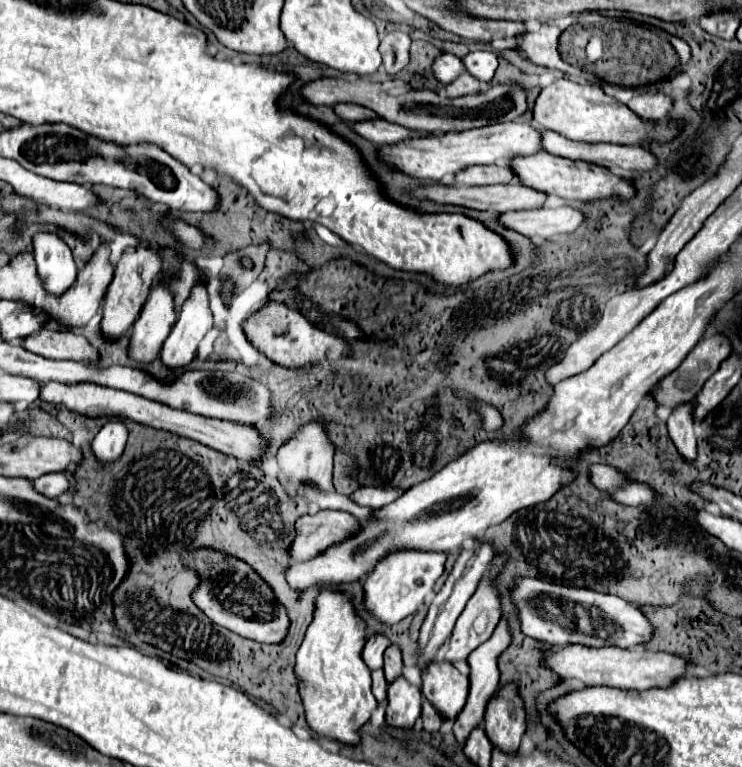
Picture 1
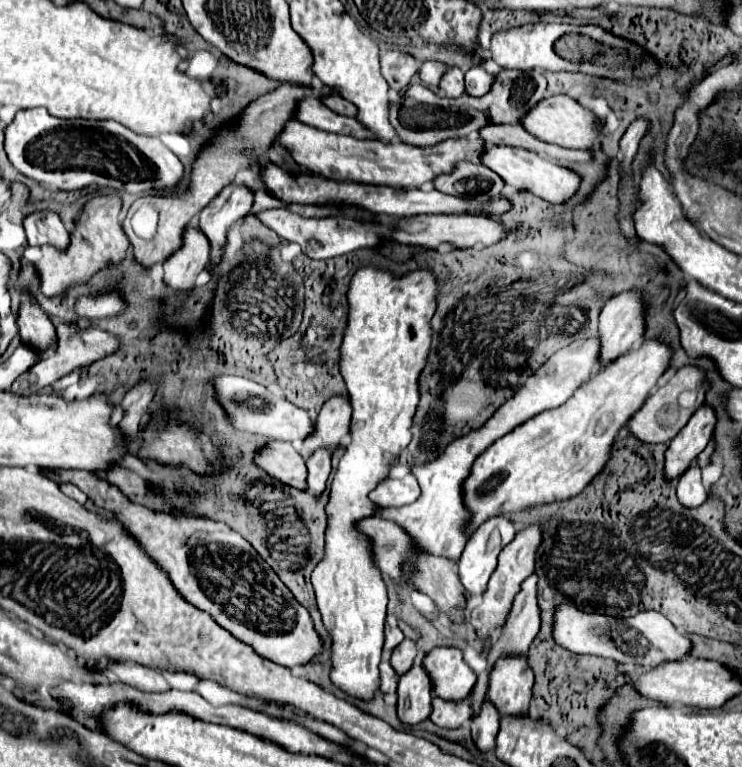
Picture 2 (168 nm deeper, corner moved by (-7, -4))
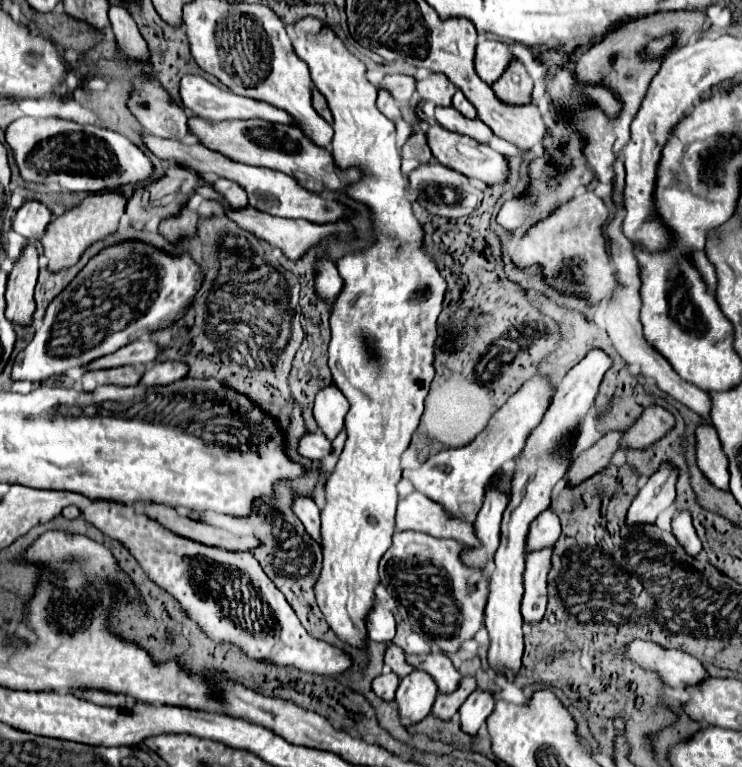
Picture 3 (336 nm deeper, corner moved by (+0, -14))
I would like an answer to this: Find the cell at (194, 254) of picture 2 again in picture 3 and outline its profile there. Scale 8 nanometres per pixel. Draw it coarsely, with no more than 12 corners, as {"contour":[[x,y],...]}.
{"contour":[[188,204],[160,222],[160,234],[172,242],[194,234],[198,212]]}

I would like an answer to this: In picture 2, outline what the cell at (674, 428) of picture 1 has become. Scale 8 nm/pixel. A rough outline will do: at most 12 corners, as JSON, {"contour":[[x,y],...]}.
{"contour":[[689,466],[679,478],[677,496],[687,508],[705,502],[701,468]]}

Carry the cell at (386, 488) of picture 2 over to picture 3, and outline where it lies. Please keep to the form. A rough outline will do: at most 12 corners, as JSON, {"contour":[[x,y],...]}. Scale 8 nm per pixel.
{"contour":[[410,492],[396,528],[480,546],[472,522]]}

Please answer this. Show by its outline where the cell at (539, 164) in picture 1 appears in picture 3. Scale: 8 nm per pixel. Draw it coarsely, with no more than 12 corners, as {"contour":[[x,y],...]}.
{"contour":[[414,112],[428,128],[434,158],[484,184],[508,176],[502,154],[434,118]]}

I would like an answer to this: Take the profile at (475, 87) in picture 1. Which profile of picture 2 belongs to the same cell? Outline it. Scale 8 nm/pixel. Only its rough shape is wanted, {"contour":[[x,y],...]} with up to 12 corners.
{"contour":[[447,70],[439,86],[447,98],[465,94],[463,72]]}

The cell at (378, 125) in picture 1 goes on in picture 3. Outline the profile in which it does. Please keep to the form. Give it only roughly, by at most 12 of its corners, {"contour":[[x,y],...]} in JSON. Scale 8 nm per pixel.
{"contour":[[202,76],[180,80],[184,108],[206,120],[292,118]]}

